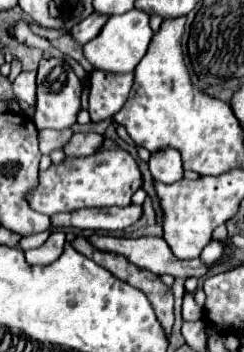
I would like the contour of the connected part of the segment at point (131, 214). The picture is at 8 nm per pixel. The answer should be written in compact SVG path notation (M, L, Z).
M139 205L109 209L77 209L73 213L57 213L51 217L53 227L73 227L89 231L121 231L141 217Z

